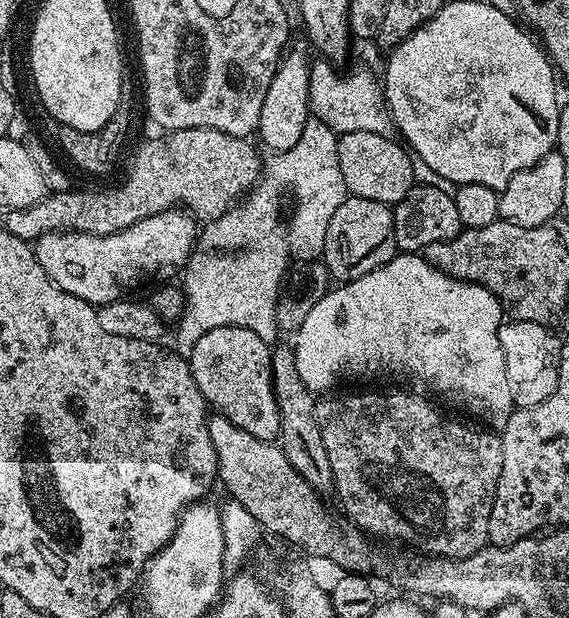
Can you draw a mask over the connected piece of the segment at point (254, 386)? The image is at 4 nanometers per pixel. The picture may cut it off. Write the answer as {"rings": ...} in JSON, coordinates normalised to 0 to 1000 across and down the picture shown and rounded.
{"rings":[[[385,528],[378,534],[364,534],[350,553],[329,571],[332,597],[343,612],[343,621],[357,638],[362,655],[380,672],[395,673],[420,696],[434,696],[434,702],[448,702],[448,709],[485,714],[494,702],[490,680],[490,657],[480,629],[480,607],[476,605],[476,579],[480,571],[475,558],[448,540],[448,534],[427,534],[427,528]]]}

